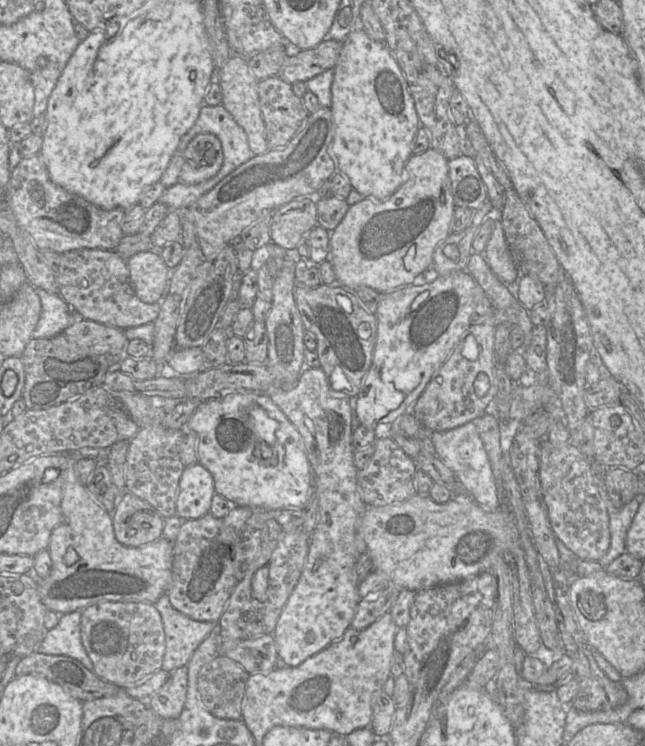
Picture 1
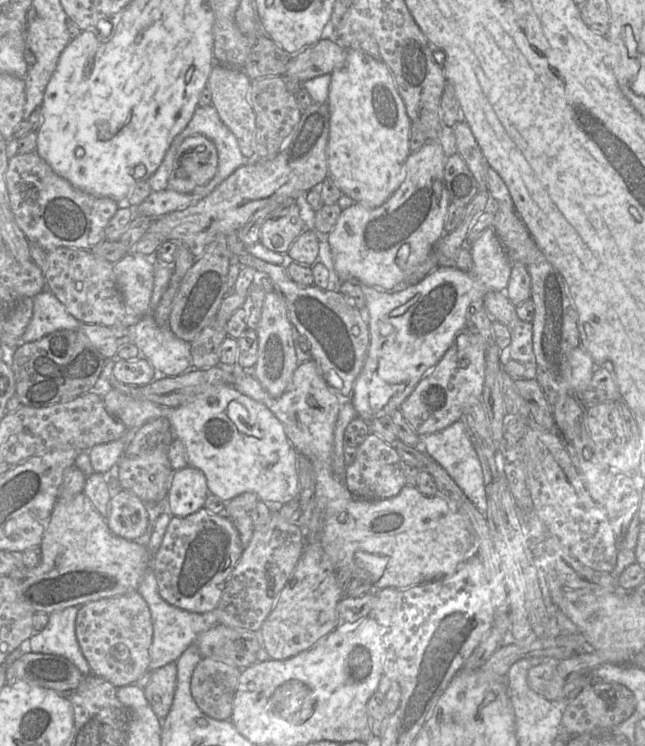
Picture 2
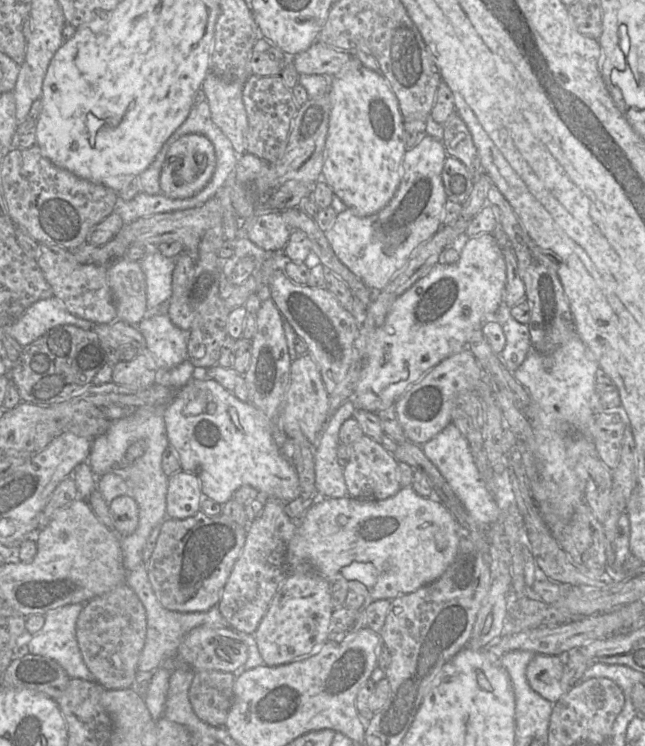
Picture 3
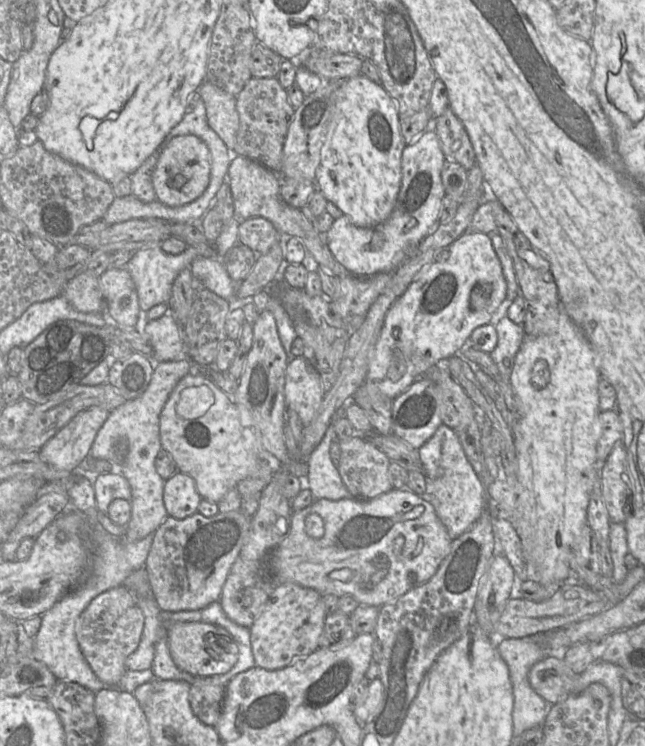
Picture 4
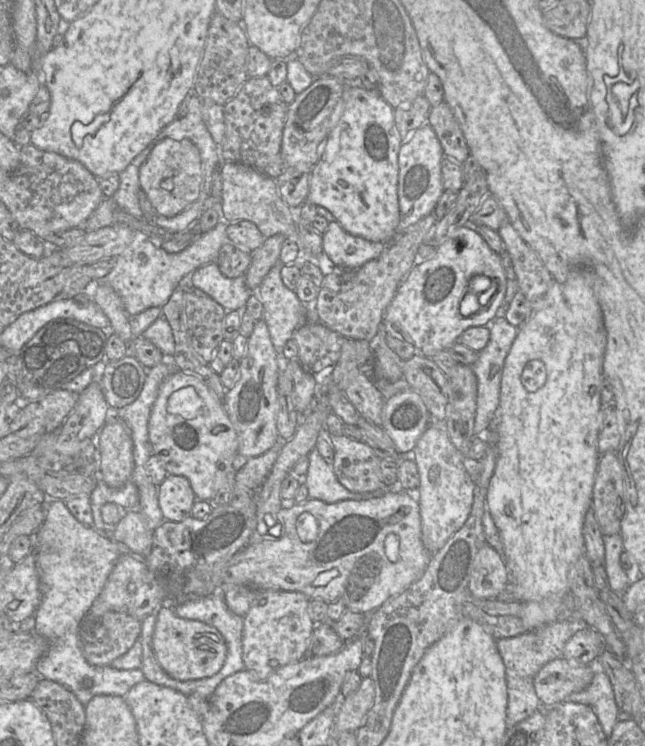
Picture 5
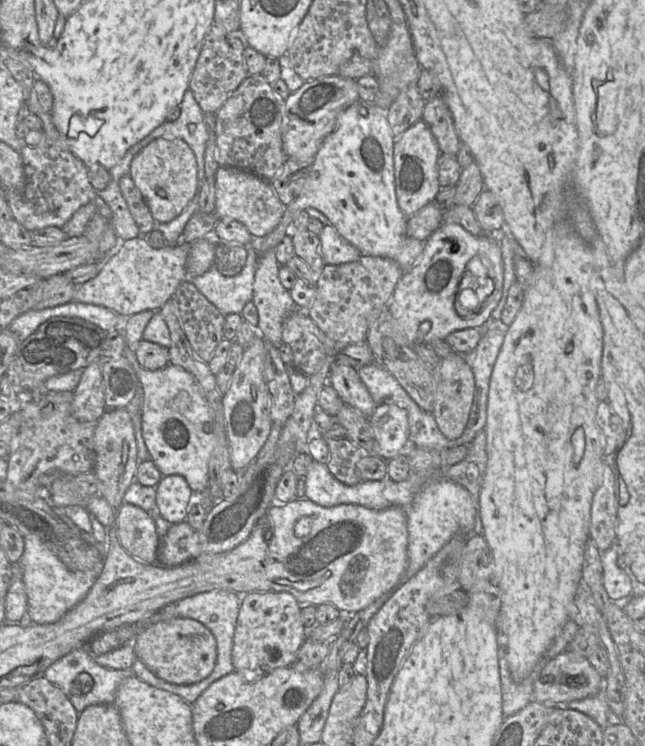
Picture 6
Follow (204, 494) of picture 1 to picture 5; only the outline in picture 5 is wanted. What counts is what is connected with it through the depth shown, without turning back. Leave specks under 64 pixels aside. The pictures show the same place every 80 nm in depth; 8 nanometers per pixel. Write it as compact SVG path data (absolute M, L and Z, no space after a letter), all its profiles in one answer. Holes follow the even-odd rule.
M168 475L158 486L158 502L165 520L180 522L191 516L197 497L187 477Z

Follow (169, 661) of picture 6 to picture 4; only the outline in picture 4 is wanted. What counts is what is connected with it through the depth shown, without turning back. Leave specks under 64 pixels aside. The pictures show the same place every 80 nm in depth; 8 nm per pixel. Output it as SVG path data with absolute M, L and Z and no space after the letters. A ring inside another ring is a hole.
M172 623L167 629L167 643L176 666L193 676L225 674L238 660L239 649L235 639L225 629L210 623Z

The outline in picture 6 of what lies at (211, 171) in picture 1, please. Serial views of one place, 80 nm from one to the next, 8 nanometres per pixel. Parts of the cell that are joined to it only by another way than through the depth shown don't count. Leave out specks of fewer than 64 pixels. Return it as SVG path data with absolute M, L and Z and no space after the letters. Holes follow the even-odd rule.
M159 137L145 145L132 159L129 175L159 223L179 216L194 197L198 184L195 155L185 141L175 137Z

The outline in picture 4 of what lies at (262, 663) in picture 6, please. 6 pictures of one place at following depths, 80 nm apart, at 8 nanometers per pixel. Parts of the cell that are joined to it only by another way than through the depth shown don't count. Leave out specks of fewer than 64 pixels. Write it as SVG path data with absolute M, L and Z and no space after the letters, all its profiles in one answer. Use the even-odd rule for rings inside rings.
M293 582L278 583L249 628L255 666L277 670L316 651L326 617L318 591Z

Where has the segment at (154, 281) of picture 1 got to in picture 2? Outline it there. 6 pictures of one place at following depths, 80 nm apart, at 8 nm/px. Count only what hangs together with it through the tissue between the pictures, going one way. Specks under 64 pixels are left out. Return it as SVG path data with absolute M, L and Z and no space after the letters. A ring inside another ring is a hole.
M128 253L113 264L113 272L124 302L137 315L151 312L154 262L151 256Z

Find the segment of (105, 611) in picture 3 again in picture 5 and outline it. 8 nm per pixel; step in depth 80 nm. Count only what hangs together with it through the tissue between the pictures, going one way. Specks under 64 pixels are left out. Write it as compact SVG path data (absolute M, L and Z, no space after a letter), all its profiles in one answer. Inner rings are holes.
M117 611L96 616L87 613L81 622L80 643L88 663L110 666L140 636L141 621Z

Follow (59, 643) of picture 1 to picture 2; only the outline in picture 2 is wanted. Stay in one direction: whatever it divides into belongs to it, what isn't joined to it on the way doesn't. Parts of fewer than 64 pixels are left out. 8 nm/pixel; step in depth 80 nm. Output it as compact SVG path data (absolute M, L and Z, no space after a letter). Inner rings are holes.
M72 606L49 614L46 627L29 639L30 652L53 654L71 661L84 676L92 670L76 637L76 617L81 606Z

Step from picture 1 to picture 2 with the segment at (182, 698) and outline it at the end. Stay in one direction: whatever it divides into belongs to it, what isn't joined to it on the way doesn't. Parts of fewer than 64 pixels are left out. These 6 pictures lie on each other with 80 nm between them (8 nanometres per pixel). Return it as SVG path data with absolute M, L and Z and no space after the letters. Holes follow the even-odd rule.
M170 663L151 671L149 681L144 689L144 695L161 723L171 709L176 683L176 663Z

